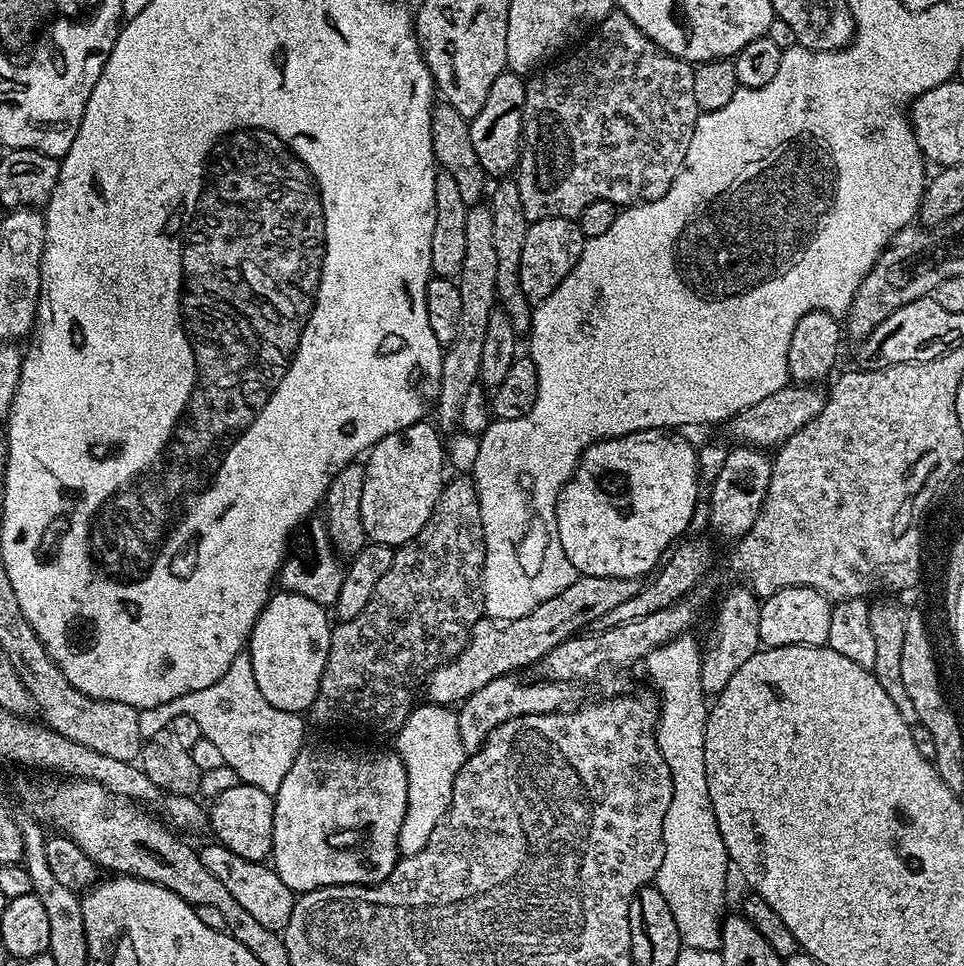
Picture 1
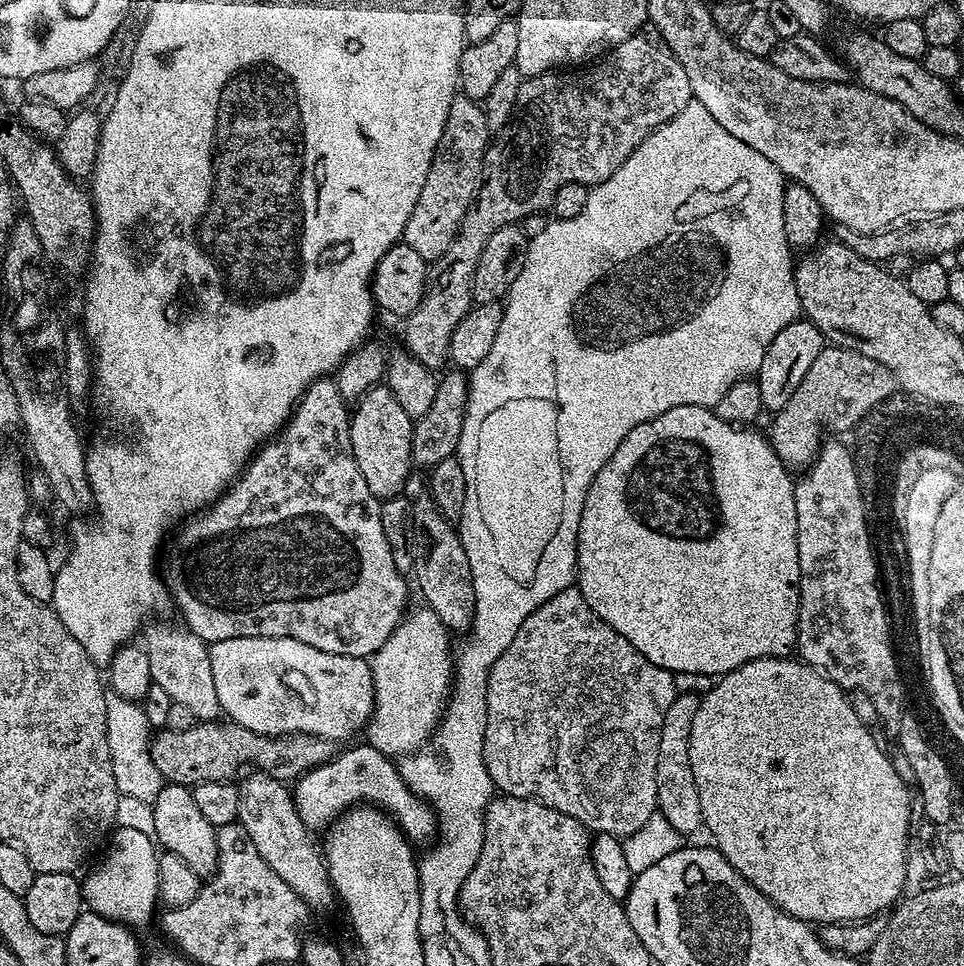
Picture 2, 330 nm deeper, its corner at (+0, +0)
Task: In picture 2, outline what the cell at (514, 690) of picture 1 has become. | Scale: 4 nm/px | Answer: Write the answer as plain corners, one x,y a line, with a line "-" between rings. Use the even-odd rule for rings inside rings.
573,586
554,594
538,610
522,622
518,634
514,634
514,642
502,650
498,662
488,672
488,689
486,690
486,738
484,739
484,761
486,770
492,779
493,789
505,796
517,796
523,800
538,800
541,804
558,810
578,823
584,825
592,834
610,834
627,838
633,836
651,816
657,815
656,807
656,775
658,774
658,738
662,734
662,718
666,718
666,710
670,710
670,702
674,702
678,689
673,673
665,668
654,666
650,658
638,654
618,630
614,630
582,598
579,587

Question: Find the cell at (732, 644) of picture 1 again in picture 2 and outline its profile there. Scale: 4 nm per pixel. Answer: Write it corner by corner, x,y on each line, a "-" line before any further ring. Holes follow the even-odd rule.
688,692
677,695
662,718
662,734
658,738
658,774
656,775
656,807
682,834
701,831
702,802
698,802
698,786
694,782
694,770
690,766
690,726
694,726
694,714
698,714
700,696

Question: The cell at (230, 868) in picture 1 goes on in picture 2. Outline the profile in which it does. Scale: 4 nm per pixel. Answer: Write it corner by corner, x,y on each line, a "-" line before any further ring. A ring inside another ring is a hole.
165,783
164,788
151,804
155,829
157,831
156,843
161,849
170,854
178,854
194,874
201,878
208,878
215,873
218,862
218,842
216,841
216,829
198,810
194,803
192,788
183,784

